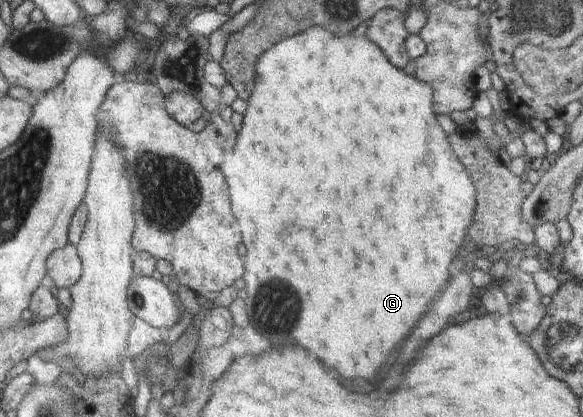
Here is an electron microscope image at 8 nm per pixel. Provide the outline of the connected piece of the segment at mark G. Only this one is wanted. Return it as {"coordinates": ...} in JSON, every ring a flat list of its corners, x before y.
{"coordinates":[[321,25,281,40,275,47,264,51,256,62,255,90,246,101,240,135,237,136,237,144,234,144,231,160,223,164,223,174,231,192,233,216,239,220,239,228,245,228,249,260,249,272,245,272,244,276,247,314,253,326,271,344,283,346,289,342,299,342,309,348,321,344,329,346,321,350,321,360,325,360,329,368,339,370,347,378,373,380,389,352,405,338,419,316,425,314,427,304,447,286,451,260,475,218,476,185,469,180,469,172,451,150,449,132,445,132,441,116,437,116,433,110,433,94,430,84,417,80,417,77,389,62,382,48,369,37,353,35,353,32,337,36]]}

